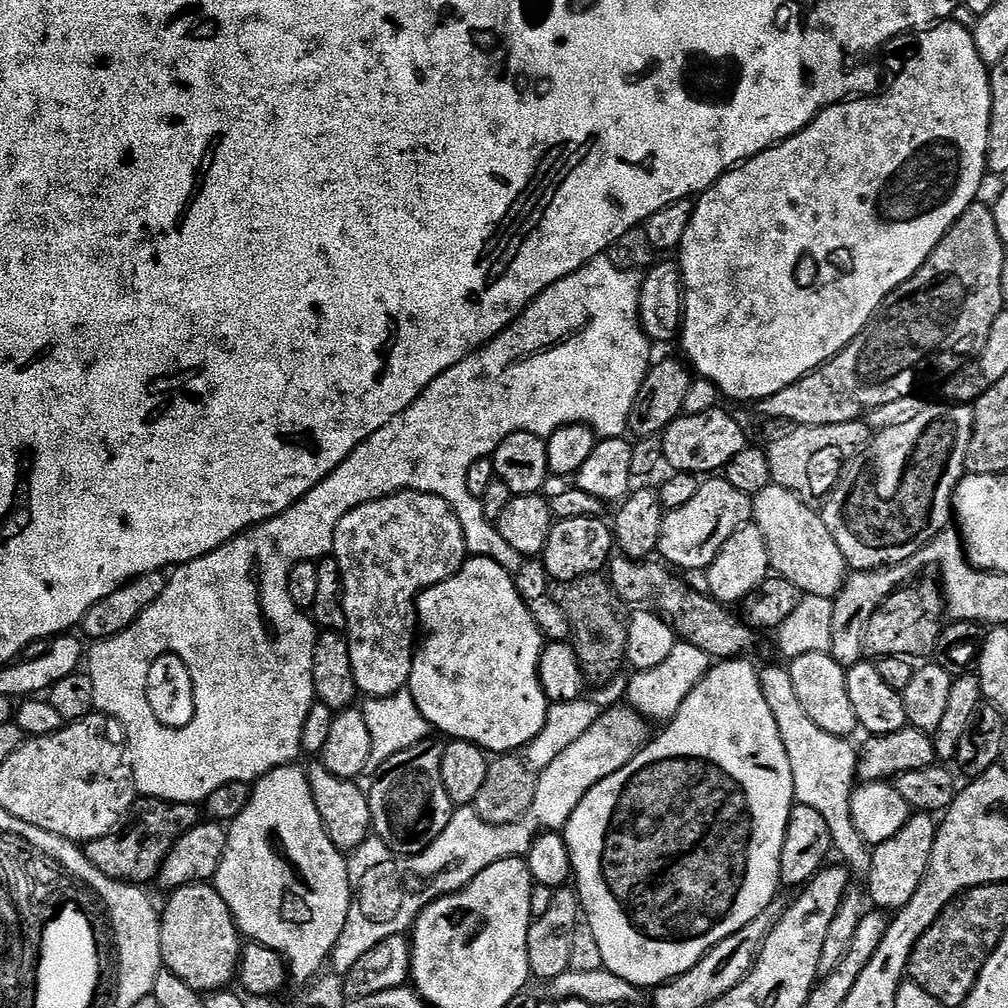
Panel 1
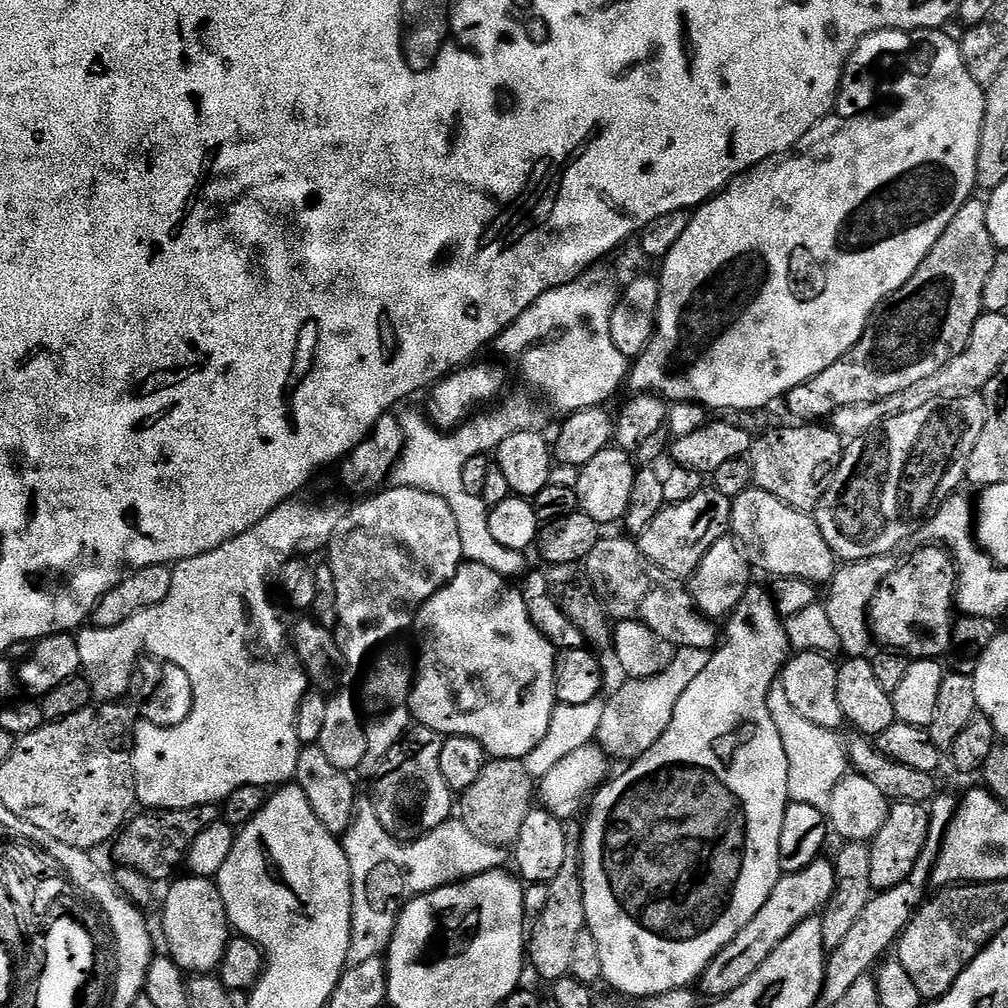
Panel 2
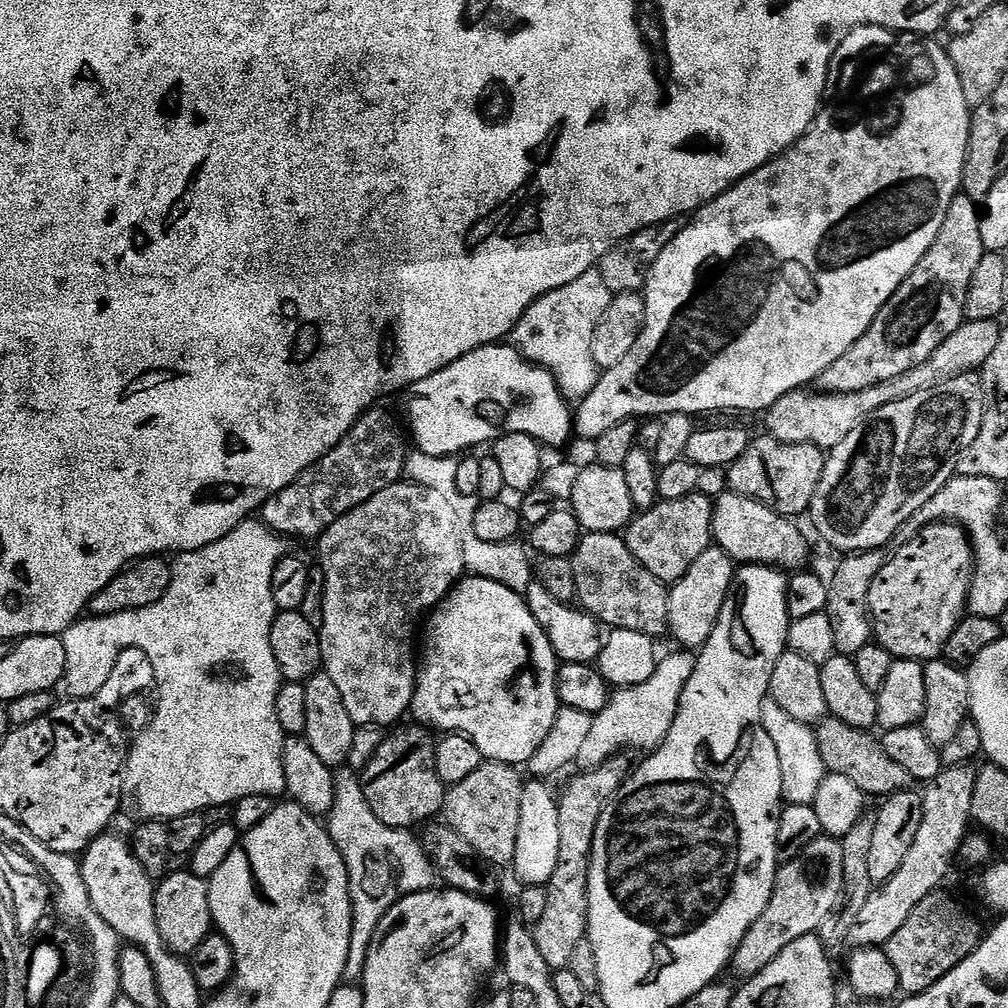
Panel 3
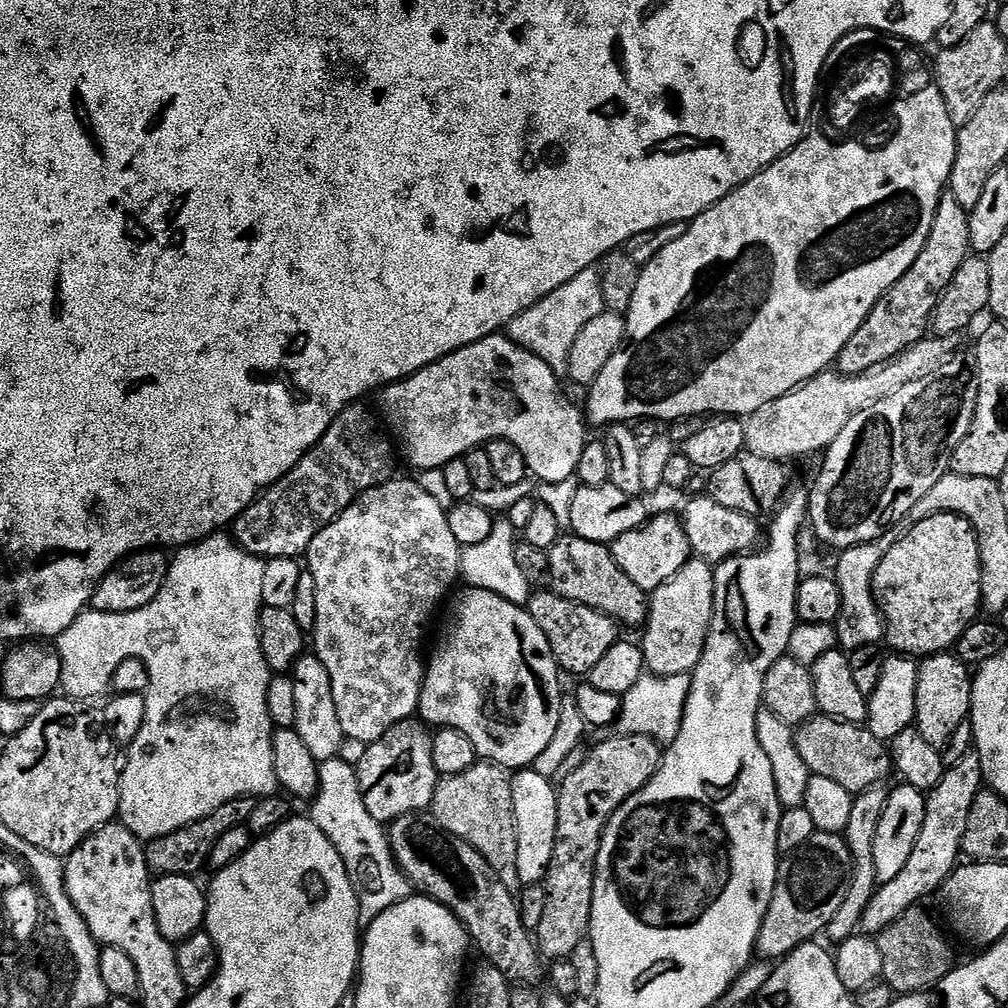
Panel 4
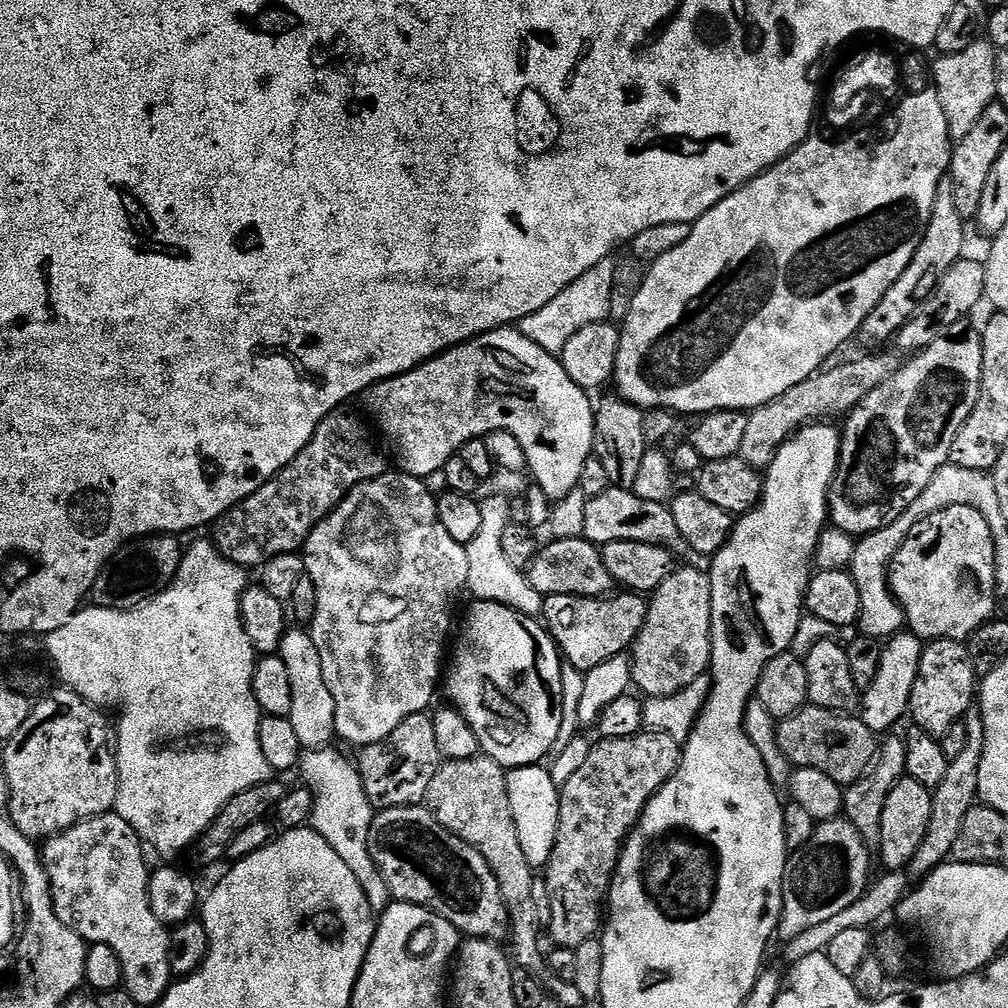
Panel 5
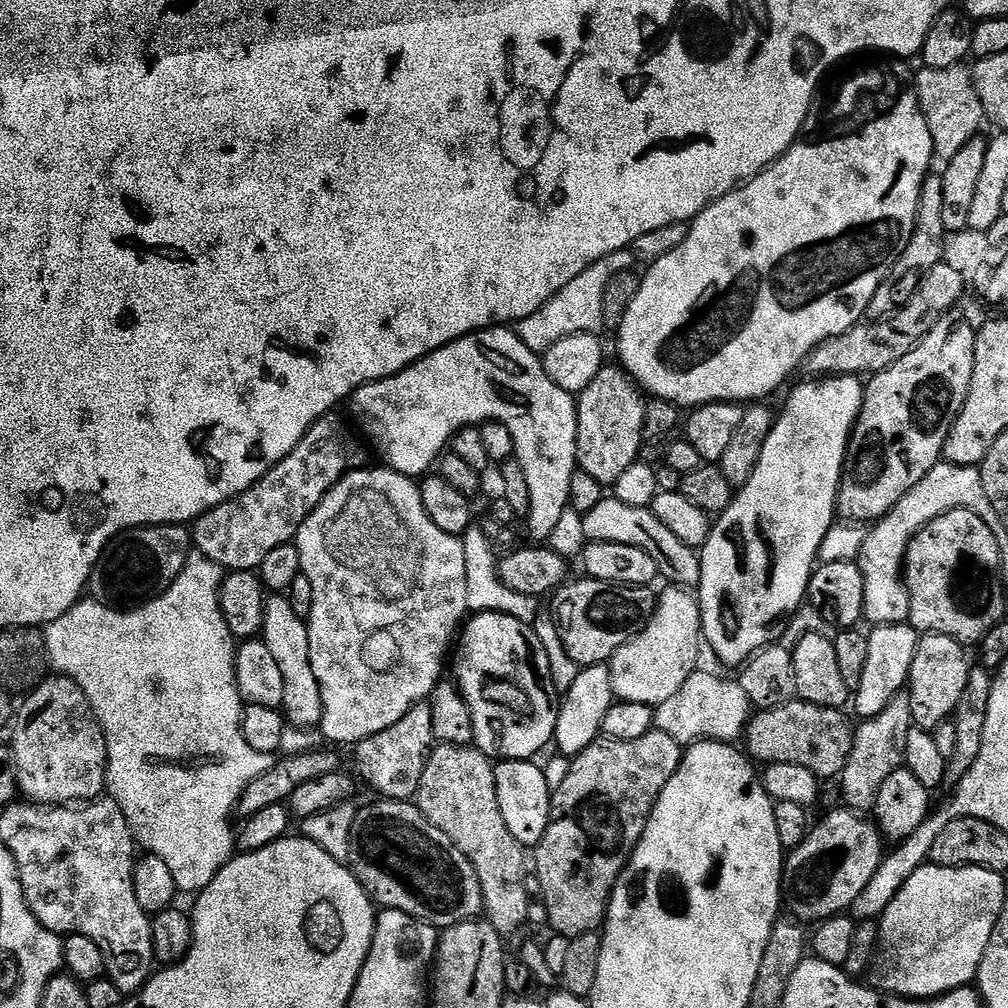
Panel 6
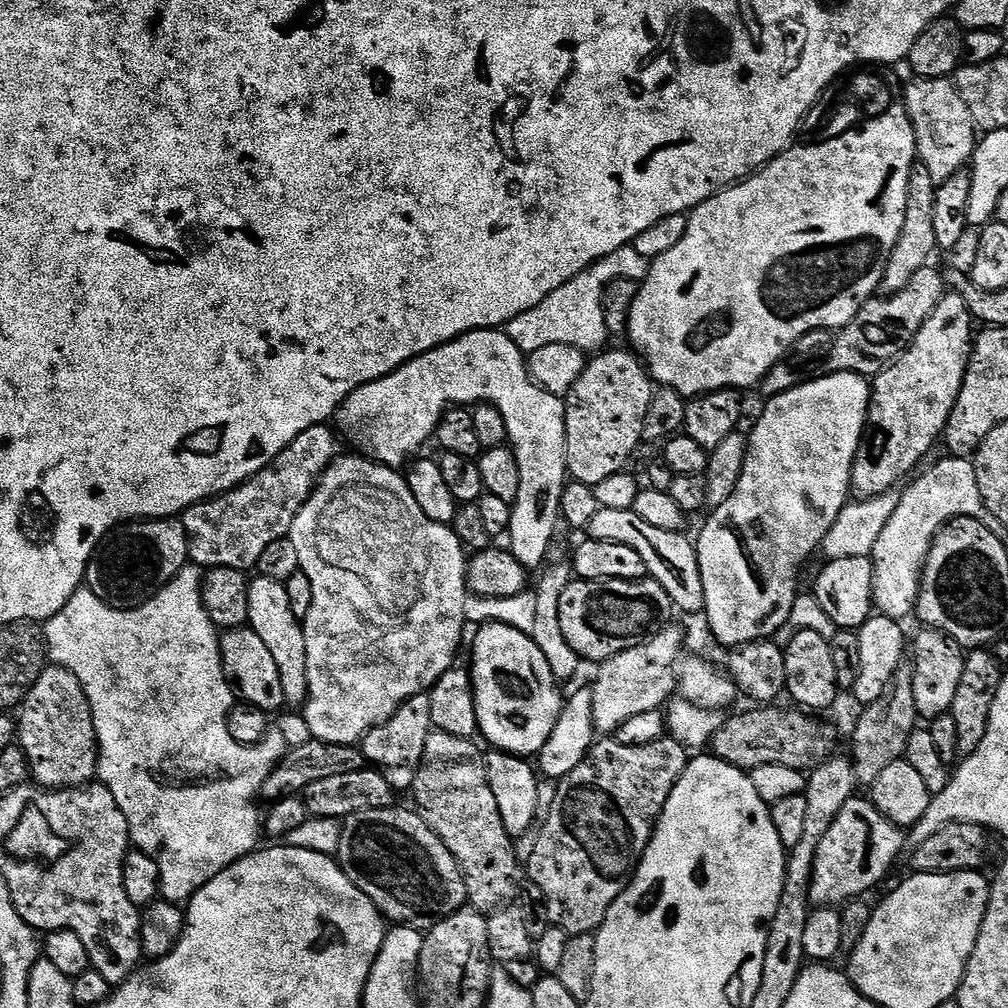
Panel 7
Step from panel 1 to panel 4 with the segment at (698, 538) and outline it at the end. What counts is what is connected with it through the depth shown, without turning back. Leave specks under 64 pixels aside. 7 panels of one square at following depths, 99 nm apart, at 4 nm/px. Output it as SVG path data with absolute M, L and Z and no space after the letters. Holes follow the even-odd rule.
M664 512L661 516L653 515L638 530L630 530L630 534L622 534L622 538L612 541L612 553L614 562L622 570L622 574L634 582L646 594L656 591L658 586L670 582L686 562L693 559L690 538L686 538L684 521L679 515L671 516L670 513Z

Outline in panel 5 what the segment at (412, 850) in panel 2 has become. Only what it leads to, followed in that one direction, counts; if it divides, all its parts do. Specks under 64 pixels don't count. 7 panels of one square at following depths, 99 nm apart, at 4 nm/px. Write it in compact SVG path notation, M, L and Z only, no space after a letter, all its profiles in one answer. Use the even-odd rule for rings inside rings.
M329 746L301 751L298 772L304 775L303 787L312 793L312 831L317 832L340 855L340 861L352 871L352 879L367 896L369 905L376 906L386 889L368 849L370 805L360 781L359 767L349 757L338 754L335 747Z

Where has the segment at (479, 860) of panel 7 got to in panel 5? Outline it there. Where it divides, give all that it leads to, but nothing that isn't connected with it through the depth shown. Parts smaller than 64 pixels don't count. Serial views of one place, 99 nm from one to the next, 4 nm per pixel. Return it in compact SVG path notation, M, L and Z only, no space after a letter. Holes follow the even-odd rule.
M483 754L469 760L450 760L441 763L428 787L426 808L431 819L445 833L453 832L472 848L484 855L486 863L496 875L496 884L504 895L503 903L508 907L512 934L510 936L509 959L513 965L529 977L542 978L547 975L546 957L540 950L535 930L526 925L536 910L532 904L524 904L532 892L533 865L529 864L516 837L512 817L508 815L508 796L504 793L505 769Z

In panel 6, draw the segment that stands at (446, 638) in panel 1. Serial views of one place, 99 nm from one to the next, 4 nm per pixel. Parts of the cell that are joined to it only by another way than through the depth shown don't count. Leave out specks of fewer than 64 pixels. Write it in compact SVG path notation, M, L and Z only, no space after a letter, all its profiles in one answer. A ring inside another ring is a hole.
M477 612L463 625L454 648L454 680L470 706L475 747L497 761L532 760L547 744L553 743L556 735L560 704L556 684L552 681L552 660L548 657L547 646L532 627L531 623L501 612Z

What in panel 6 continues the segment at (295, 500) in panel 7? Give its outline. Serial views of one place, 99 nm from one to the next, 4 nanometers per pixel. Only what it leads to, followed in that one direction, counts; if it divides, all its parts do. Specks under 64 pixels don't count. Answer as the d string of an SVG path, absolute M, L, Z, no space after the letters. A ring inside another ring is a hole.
M329 414L321 420L315 420L302 438L302 442L298 442L298 446L294 446L294 450L290 450L290 454L286 454L286 458L275 464L257 484L247 488L233 500L222 502L216 508L211 508L206 514L199 516L190 528L195 551L222 570L251 572L259 569L262 558L266 558L270 550L293 543L306 518L310 518L310 514L319 506L322 498L326 498L326 494L334 490L336 483L350 472L369 467L369 449L365 441L355 431L352 433L348 429L347 419L344 421L342 417L336 415Z

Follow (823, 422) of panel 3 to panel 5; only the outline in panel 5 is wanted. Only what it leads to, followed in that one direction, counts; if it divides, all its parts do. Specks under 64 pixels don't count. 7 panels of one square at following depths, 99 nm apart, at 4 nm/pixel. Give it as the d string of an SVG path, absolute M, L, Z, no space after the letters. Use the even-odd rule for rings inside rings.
M895 351L892 352L886 352L882 356L864 354L868 356L861 360L848 360L845 364L833 363L806 382L786 390L786 394L766 402L760 408L751 409L747 413L748 421L738 453L739 459L744 460L751 468L767 469L776 449L781 448L788 437L800 431L805 424L828 422L833 419L831 416L847 417L849 412L860 407L870 390L877 388L900 369L901 357Z

